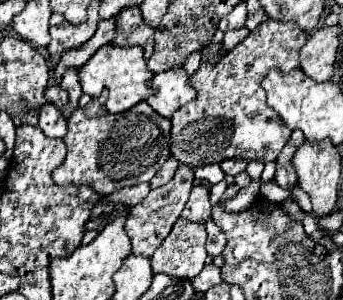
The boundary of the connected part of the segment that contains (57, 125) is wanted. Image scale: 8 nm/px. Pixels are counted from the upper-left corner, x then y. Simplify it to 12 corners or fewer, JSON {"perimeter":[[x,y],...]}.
{"perimeter":[[55,105],[41,107],[39,129],[47,137],[63,137],[67,119]]}

